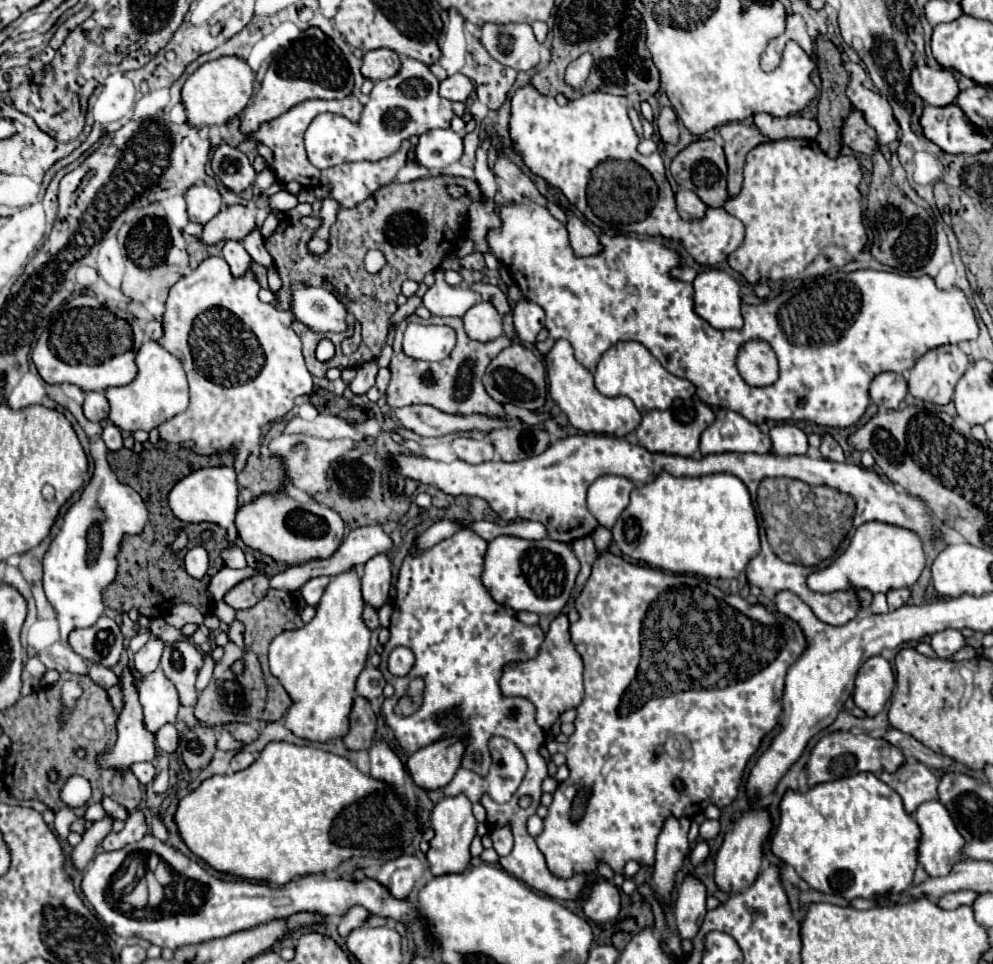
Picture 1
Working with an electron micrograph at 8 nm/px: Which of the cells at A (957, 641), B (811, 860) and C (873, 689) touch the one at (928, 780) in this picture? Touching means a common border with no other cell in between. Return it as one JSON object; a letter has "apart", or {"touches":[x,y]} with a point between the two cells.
{"A":"apart","B":{"touches":[897,794]},"C":"apart"}

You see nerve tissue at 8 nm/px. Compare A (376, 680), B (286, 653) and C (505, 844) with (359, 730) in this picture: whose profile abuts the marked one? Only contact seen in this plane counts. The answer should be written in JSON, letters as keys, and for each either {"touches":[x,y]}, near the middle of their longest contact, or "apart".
{"A":{"touches":[364,698]},"B":{"touches":[348,717]},"C":"apart"}

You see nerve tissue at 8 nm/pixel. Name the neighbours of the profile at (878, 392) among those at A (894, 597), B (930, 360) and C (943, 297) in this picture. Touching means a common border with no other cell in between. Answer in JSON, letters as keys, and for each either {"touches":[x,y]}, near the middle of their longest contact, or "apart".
{"A":"apart","B":{"touches":[906,384]},"C":{"touches":[878,374]}}

